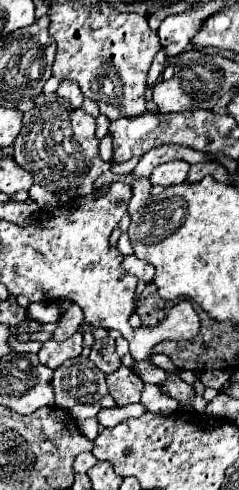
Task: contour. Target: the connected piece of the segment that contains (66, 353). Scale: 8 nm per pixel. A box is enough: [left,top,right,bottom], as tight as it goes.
[38,334,82,370]

